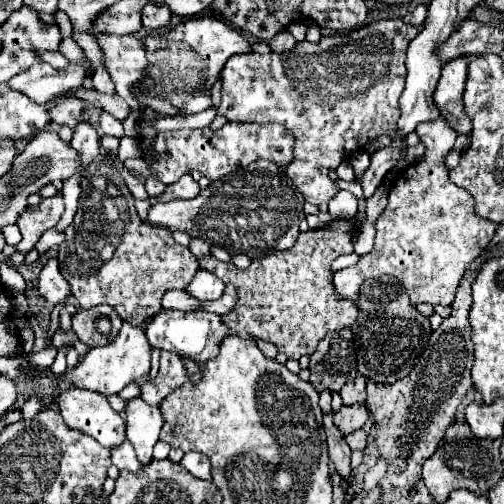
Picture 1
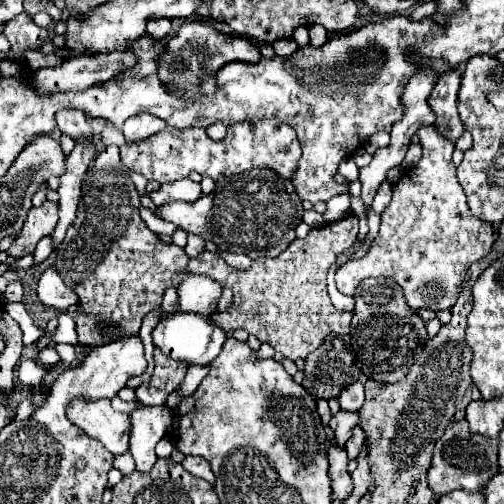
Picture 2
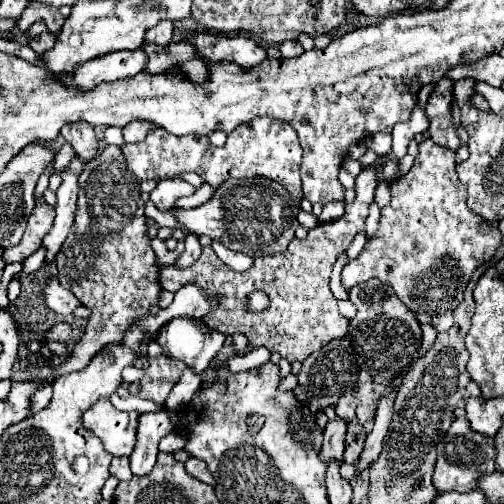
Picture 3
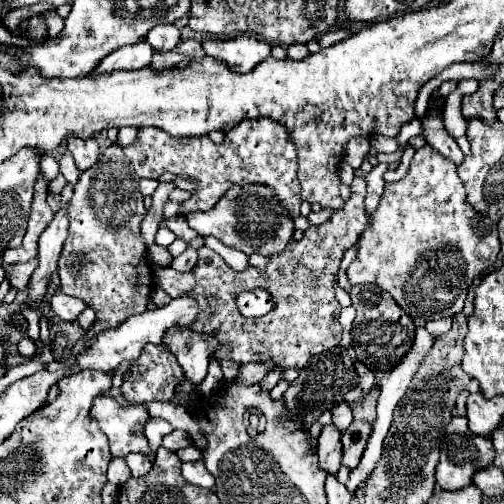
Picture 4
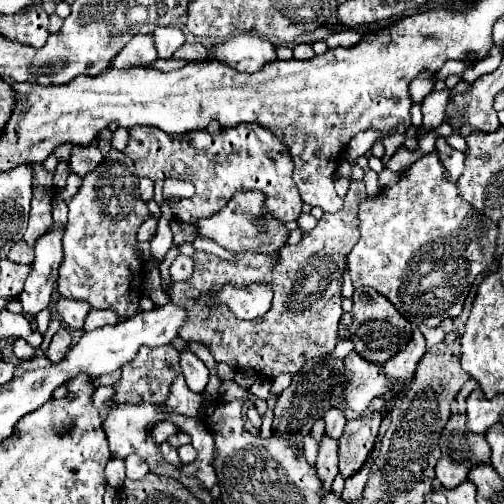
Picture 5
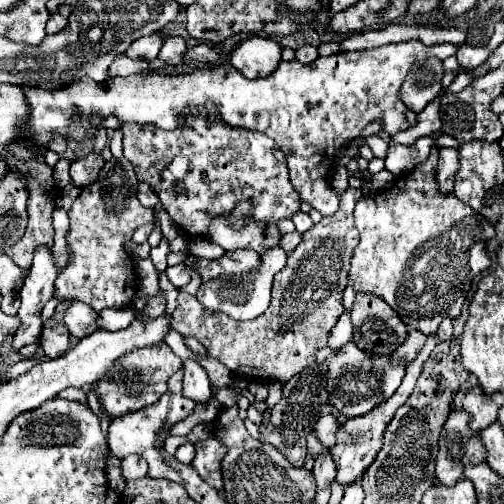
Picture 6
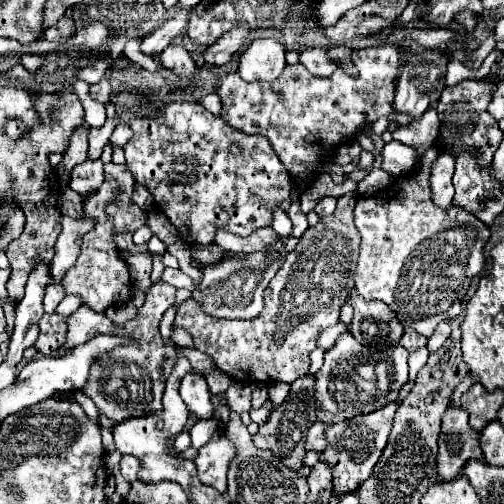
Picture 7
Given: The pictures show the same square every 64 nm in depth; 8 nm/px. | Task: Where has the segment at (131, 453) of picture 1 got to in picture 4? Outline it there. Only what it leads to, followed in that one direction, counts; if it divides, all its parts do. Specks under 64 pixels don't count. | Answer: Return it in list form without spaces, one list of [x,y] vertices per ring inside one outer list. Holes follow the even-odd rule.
[[[112,458],[110,466],[108,466],[108,482],[112,484],[124,484],[132,474],[128,472],[128,464],[124,458]]]

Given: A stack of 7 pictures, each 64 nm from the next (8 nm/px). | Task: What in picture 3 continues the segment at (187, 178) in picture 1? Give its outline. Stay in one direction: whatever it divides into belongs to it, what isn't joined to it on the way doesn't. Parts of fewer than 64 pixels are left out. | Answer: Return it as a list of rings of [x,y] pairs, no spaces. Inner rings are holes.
[[[182,178],[160,180],[158,186],[150,192],[150,200],[156,204],[158,210],[170,210],[178,198],[192,196],[194,192],[196,192],[196,188]]]

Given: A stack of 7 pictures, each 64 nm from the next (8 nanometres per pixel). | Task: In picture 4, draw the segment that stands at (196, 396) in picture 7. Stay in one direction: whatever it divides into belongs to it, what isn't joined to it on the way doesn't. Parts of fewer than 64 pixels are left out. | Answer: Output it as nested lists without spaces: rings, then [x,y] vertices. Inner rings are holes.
[[[188,326],[170,328],[164,336],[164,346],[178,358],[186,378],[200,384],[208,372],[208,364],[216,352],[218,340],[207,334],[196,334]]]

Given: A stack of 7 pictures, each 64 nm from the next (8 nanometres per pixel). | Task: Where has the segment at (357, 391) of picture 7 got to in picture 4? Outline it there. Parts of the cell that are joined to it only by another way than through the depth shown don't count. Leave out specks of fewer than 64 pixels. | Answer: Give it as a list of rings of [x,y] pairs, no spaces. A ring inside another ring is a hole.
[[[356,362],[356,372],[358,372],[358,388],[362,390],[362,396],[368,394],[374,386],[376,386],[376,378],[374,374],[360,362]]]

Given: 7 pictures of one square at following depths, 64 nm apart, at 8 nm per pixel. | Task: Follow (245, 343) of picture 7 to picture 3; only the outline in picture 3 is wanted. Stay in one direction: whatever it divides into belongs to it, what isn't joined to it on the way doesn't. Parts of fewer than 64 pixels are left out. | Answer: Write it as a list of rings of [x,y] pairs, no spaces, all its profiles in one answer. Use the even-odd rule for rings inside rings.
[[[376,160],[370,168],[364,168],[356,176],[356,200],[354,204],[346,206],[346,212],[342,218],[326,224],[318,224],[316,228],[308,230],[308,236],[304,240],[294,238],[286,252],[274,257],[254,258],[252,268],[246,272],[234,272],[230,270],[212,248],[202,248],[200,258],[196,264],[188,268],[164,268],[162,270],[162,288],[176,292],[186,282],[198,282],[206,292],[220,296],[220,306],[206,314],[202,320],[208,328],[218,330],[226,336],[232,336],[234,332],[242,332],[248,336],[248,342],[258,348],[266,346],[270,352],[278,352],[288,362],[304,360],[312,352],[320,350],[334,338],[344,338],[348,332],[348,320],[338,312],[336,298],[332,296],[328,288],[330,272],[336,262],[336,256],[354,242],[356,234],[364,230],[364,220],[368,216],[368,206],[374,200],[374,192],[378,186],[378,168],[382,168],[384,162]],[[252,292],[264,292],[270,298],[270,306],[264,312],[248,312],[248,294]]]

